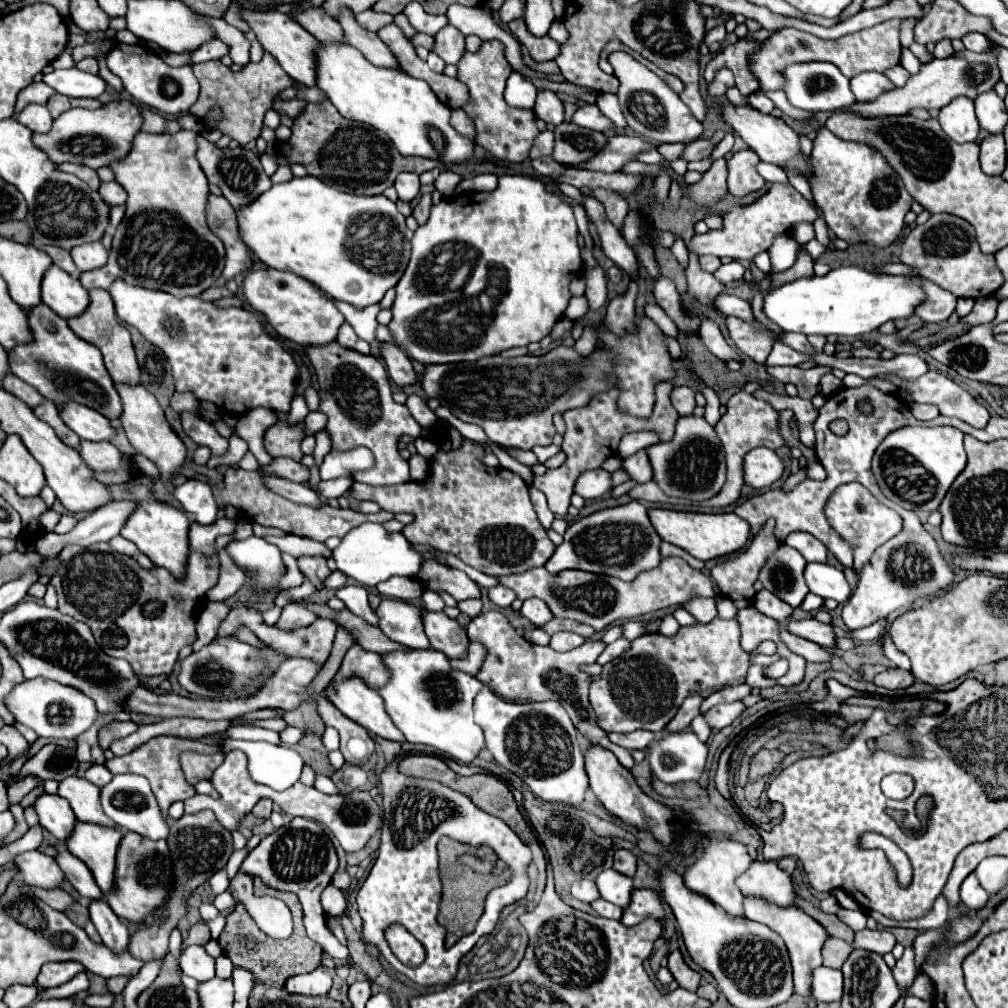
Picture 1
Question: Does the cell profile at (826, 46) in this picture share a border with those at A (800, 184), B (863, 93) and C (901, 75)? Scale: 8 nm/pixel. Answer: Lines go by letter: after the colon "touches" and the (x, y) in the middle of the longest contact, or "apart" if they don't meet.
A: apart
B: touches (867, 71)
C: touches (892, 67)

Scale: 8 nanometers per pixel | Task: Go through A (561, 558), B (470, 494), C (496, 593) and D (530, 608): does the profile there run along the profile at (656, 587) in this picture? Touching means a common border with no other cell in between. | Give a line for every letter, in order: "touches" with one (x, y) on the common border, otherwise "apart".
A: touches (602, 574)
B: touches (520, 572)
C: touches (509, 588)
D: touches (543, 602)

